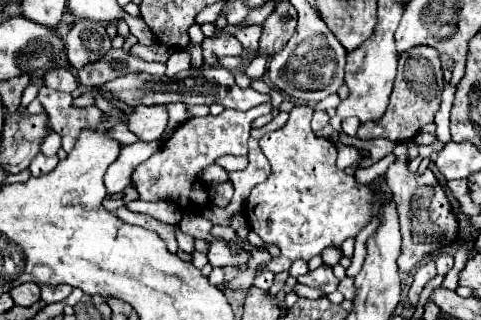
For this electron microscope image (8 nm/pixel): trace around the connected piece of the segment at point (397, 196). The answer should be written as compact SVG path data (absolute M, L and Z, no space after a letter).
M397 159L385 173L387 185L393 191L393 199L397 203L399 223L401 223L401 255L397 259L401 273L411 273L427 255L433 255L439 247L453 245L459 239L459 219L447 199L445 189L437 181L431 169L425 169L425 175L411 173L403 159Z

